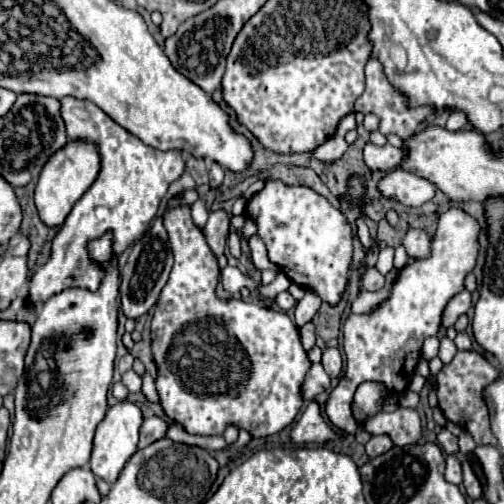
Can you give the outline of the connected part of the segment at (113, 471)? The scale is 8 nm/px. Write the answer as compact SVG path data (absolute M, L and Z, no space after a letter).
M119 402L117 406L109 408L103 422L97 426L95 432L95 440L93 440L93 452L91 452L91 472L97 478L103 478L105 482L113 484L119 478L119 472L123 468L123 464L135 454L137 450L137 440L139 440L139 428L141 428L143 416L141 410L131 404L131 402Z

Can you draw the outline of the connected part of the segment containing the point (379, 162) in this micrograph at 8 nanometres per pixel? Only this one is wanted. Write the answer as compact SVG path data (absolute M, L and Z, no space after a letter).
M371 142L365 144L363 148L363 158L365 158L365 164L371 168L371 170L379 170L379 172L387 172L391 168L397 168L401 164L401 160L405 158L407 154L391 144L385 144L385 146L375 146Z

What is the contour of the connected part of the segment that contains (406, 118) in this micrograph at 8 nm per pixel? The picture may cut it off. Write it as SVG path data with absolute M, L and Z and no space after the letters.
M371 58L367 62L367 68L365 68L365 74L367 74L367 86L365 86L365 92L359 96L359 100L355 102L355 112L363 112L363 114L377 114L381 118L381 124L379 124L379 132L381 134L397 134L399 138L409 138L415 134L417 126L431 114L435 114L435 108L433 106L417 106L417 108L411 108L405 94L401 94L399 90L395 90L395 86L391 86L391 82L387 80L385 72L383 72L383 64L377 60L377 58Z

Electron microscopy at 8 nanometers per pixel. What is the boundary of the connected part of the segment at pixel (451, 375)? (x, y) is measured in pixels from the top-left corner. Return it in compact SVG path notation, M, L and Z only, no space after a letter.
M457 352L453 362L449 366L443 366L443 370L437 374L439 408L443 410L447 420L461 426L467 434L473 436L473 440L477 444L497 446L497 438L493 436L493 432L489 428L489 410L483 400L485 386L495 382L497 378L499 378L499 372L477 352Z

